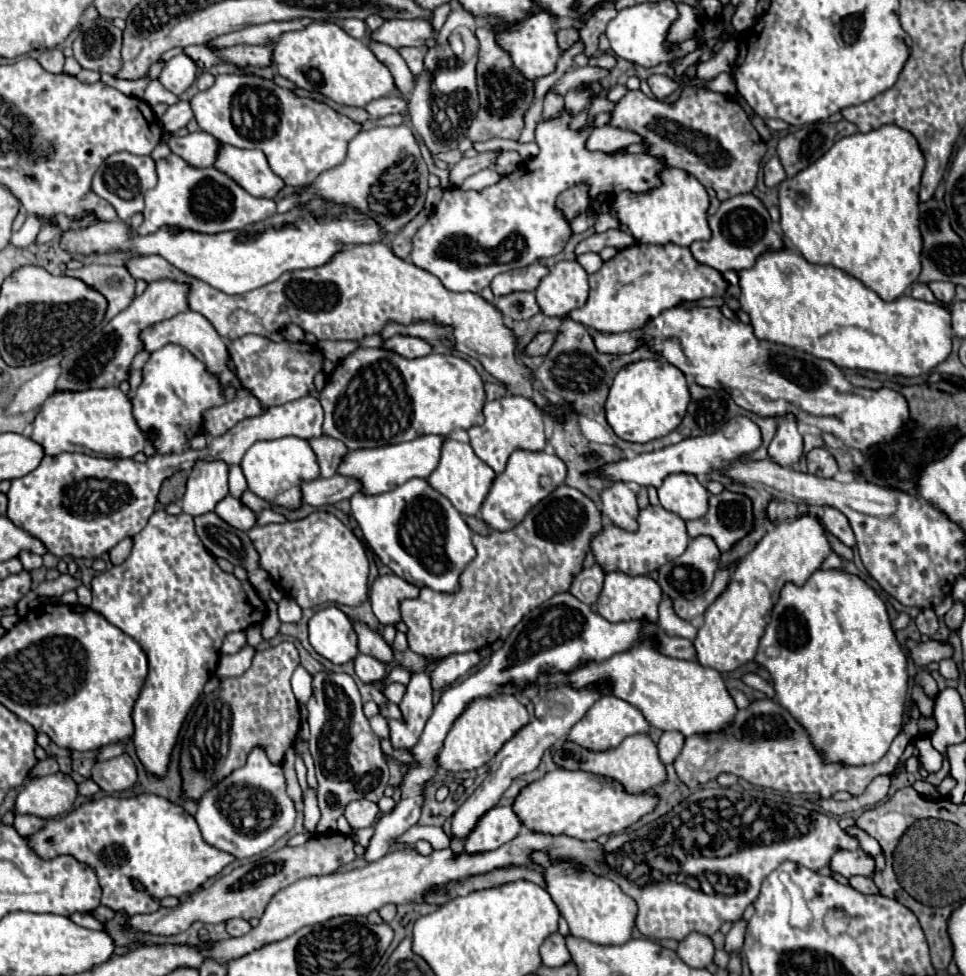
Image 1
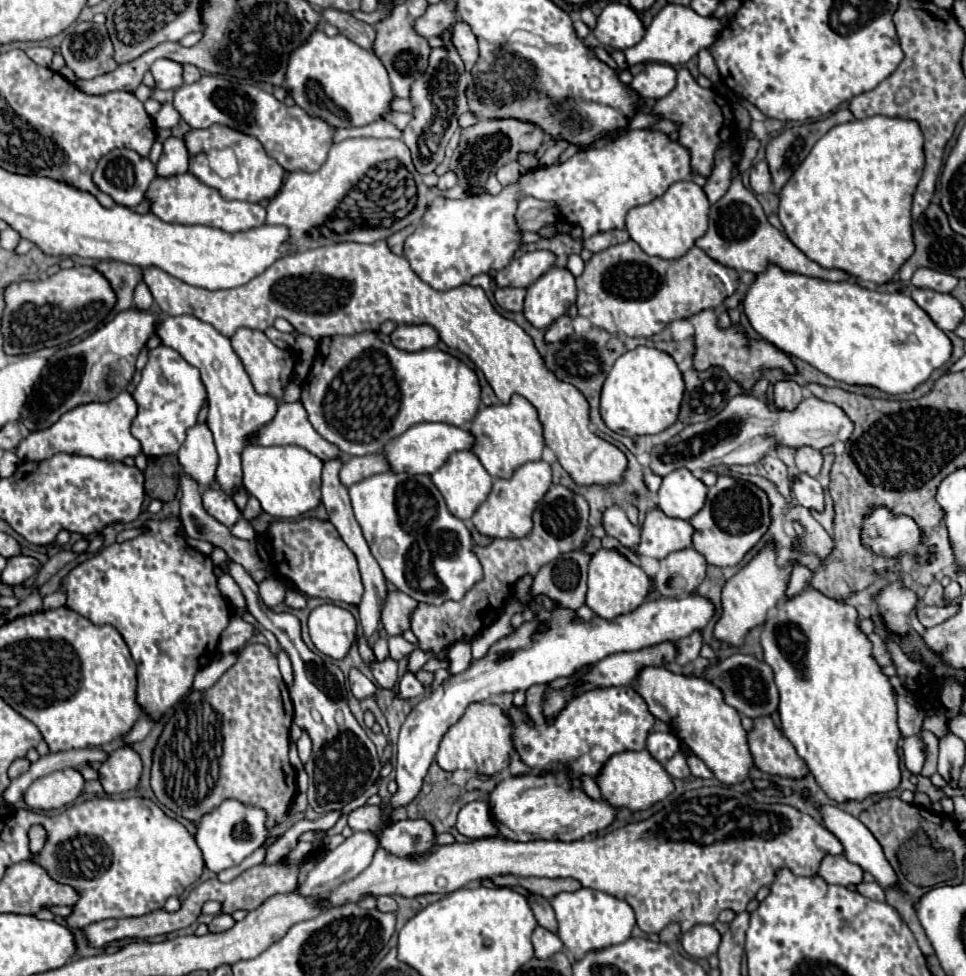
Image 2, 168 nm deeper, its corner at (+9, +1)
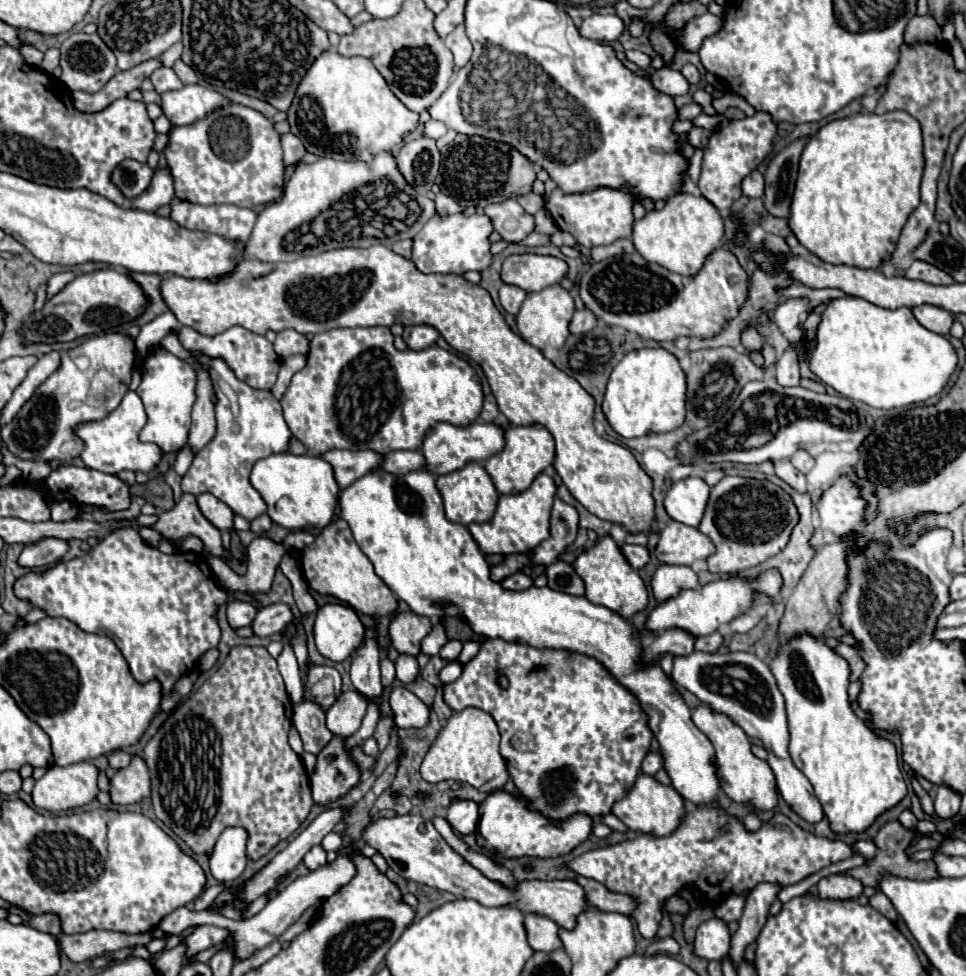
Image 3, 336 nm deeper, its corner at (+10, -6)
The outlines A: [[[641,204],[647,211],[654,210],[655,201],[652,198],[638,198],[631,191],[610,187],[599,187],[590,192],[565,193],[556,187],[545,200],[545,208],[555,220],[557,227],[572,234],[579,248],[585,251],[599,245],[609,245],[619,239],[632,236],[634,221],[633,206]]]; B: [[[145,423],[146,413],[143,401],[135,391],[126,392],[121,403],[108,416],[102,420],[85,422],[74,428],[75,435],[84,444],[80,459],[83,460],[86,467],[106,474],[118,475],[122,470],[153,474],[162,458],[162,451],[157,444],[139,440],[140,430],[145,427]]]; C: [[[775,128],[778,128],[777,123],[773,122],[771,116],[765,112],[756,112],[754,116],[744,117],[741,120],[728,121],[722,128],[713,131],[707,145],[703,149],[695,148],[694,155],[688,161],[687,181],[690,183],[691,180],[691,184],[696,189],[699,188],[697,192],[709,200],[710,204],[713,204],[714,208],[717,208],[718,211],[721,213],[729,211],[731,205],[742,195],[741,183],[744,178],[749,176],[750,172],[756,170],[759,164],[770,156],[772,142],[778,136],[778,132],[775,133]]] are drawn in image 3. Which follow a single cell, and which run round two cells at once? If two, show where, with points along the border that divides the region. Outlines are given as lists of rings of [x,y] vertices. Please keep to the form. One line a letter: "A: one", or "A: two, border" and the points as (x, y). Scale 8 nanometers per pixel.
A: one
B: one
C: two, border (703, 149), (700, 176), (694, 185)

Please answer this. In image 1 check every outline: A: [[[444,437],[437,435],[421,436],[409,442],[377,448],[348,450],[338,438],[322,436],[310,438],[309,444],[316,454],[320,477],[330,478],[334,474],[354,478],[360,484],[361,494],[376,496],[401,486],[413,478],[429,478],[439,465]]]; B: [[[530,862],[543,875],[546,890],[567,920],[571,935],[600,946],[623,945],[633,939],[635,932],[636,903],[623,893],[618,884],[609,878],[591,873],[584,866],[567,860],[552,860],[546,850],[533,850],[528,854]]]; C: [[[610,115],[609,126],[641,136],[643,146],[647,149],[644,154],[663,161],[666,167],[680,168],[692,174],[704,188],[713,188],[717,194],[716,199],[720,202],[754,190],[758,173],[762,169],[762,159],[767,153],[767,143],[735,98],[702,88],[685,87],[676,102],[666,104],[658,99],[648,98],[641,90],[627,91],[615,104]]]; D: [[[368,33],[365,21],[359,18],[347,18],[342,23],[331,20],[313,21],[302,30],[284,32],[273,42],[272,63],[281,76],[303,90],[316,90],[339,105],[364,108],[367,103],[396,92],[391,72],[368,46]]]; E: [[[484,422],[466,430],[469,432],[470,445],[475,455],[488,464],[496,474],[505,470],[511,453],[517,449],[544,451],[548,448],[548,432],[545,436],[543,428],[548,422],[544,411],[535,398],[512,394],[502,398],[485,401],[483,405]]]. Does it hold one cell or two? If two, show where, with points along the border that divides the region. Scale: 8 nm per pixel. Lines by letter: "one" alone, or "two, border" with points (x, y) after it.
A: two, border (348, 450), (340, 459), (336, 468), (337, 472)
B: one
C: one
D: two, border (341, 23), (340, 25), (354, 37), (367, 40)
E: one

